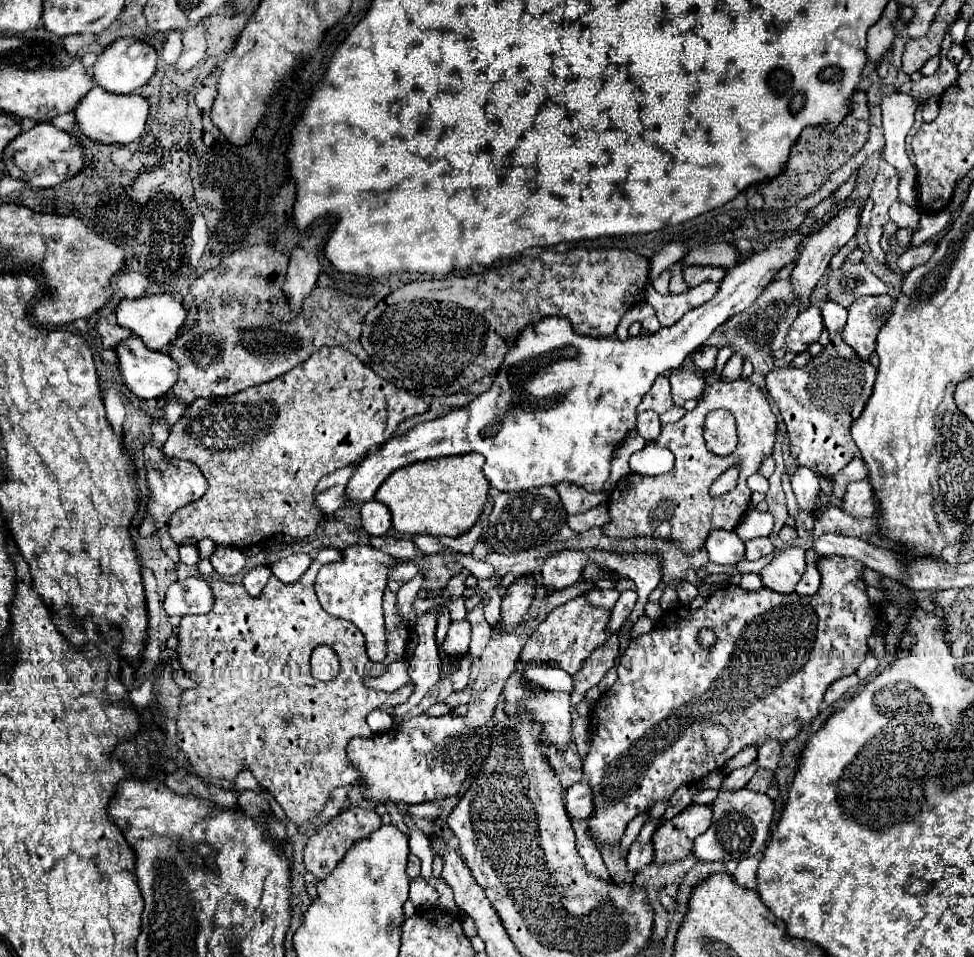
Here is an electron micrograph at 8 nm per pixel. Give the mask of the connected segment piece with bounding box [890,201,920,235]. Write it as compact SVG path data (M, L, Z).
M896 201L890 207L890 219L896 223L898 228L908 229L914 235L918 231L918 219L920 219L920 215L912 207L898 207L898 203L900 201Z

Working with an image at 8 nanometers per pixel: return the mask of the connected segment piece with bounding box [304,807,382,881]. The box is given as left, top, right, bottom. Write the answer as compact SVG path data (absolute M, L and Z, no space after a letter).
M348 807L344 811L340 811L336 817L332 817L326 825L322 825L306 843L304 849L304 865L306 869L318 879L322 881L324 877L328 877L332 873L332 869L340 863L340 859L344 857L344 853L352 847L354 841L368 837L372 831L376 831L382 825L380 815L374 809L360 809L360 807Z

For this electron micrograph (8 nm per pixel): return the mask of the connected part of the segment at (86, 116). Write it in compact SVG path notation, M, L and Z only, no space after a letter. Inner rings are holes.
M94 85L88 91L88 97L80 101L74 113L82 133L86 133L90 139L96 139L100 143L130 143L142 137L150 113L150 103L146 97L138 93L116 95L116 93L108 93L106 89L100 89L100 85Z

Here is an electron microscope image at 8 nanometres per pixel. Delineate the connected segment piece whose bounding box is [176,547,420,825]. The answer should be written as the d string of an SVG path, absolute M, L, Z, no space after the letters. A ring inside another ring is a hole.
M322 549L318 557L312 561L308 571L296 583L282 583L274 575L258 597L250 597L242 583L228 583L222 579L210 581L214 591L214 607L206 615L186 615L180 621L178 637L178 659L184 671L198 681L196 689L188 689L182 695L182 705L176 721L178 729L178 747L188 755L194 773L204 779L226 779L234 781L242 767L248 767L256 781L268 789L268 793L280 803L286 815L302 825L310 817L322 811L332 789L342 785L354 785L360 781L360 773L352 769L352 763L346 755L346 745L354 737L374 737L366 723L366 715L382 705L398 705L404 703L412 695L412 685L398 689L396 693L376 691L364 685L364 677L380 677L390 663L402 661L406 643L408 643L408 627L396 615L396 593L398 589L416 577L420 569L414 563L396 565L388 577L388 585L384 591L384 619L386 619L386 635L388 635L388 655L382 663L372 663L366 655L364 635L350 621L328 615L318 597L314 595L314 579L316 571L332 561L340 561L342 553L338 549ZM318 645L330 645L340 657L340 675L328 683L312 679L308 671L308 661L312 651Z

